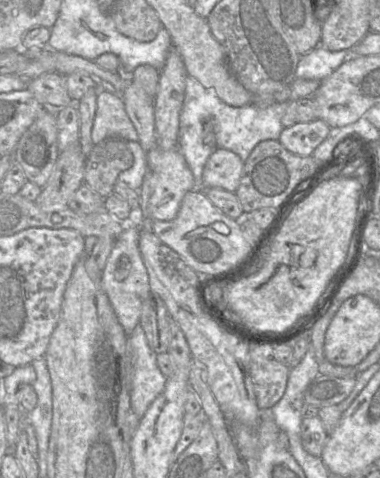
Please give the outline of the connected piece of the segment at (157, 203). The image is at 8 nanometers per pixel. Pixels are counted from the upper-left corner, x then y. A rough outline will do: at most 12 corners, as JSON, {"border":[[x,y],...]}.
{"border":[[178,147],[146,153],[154,220],[173,220],[194,178]]}

